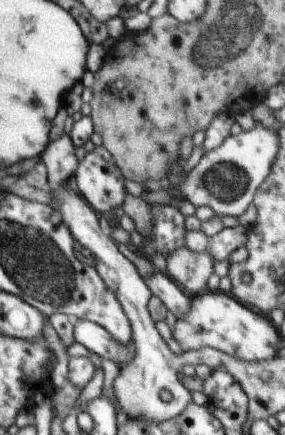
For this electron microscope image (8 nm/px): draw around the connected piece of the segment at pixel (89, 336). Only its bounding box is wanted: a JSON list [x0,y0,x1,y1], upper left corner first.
[73,319,136,367]

